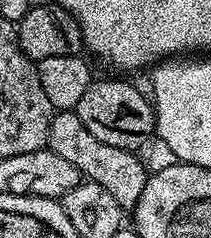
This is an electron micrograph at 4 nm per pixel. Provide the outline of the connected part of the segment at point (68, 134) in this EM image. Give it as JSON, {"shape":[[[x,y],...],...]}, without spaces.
{"shape":[[[74,110],[52,113],[46,149],[69,160],[69,164],[73,164],[73,168],[77,168],[86,181],[101,184],[101,188],[110,192],[113,200],[117,200],[117,204],[125,212],[134,211],[137,200],[141,200],[141,192],[145,192],[149,170],[143,167],[142,160],[138,158],[140,155],[136,151],[113,148],[113,144],[104,144],[102,140],[97,140],[97,136],[93,136],[93,132],[89,132],[89,128],[81,124]]]}

